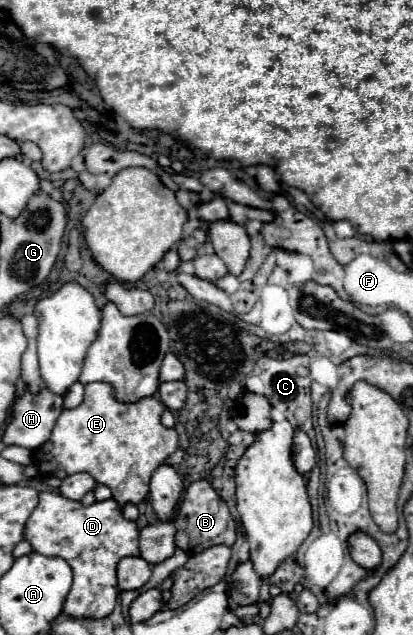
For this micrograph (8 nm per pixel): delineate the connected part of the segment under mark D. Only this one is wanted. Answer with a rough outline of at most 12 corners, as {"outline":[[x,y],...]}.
{"outline":[[41,492],[33,552],[73,570],[63,612],[105,618],[139,528],[109,498]]}

